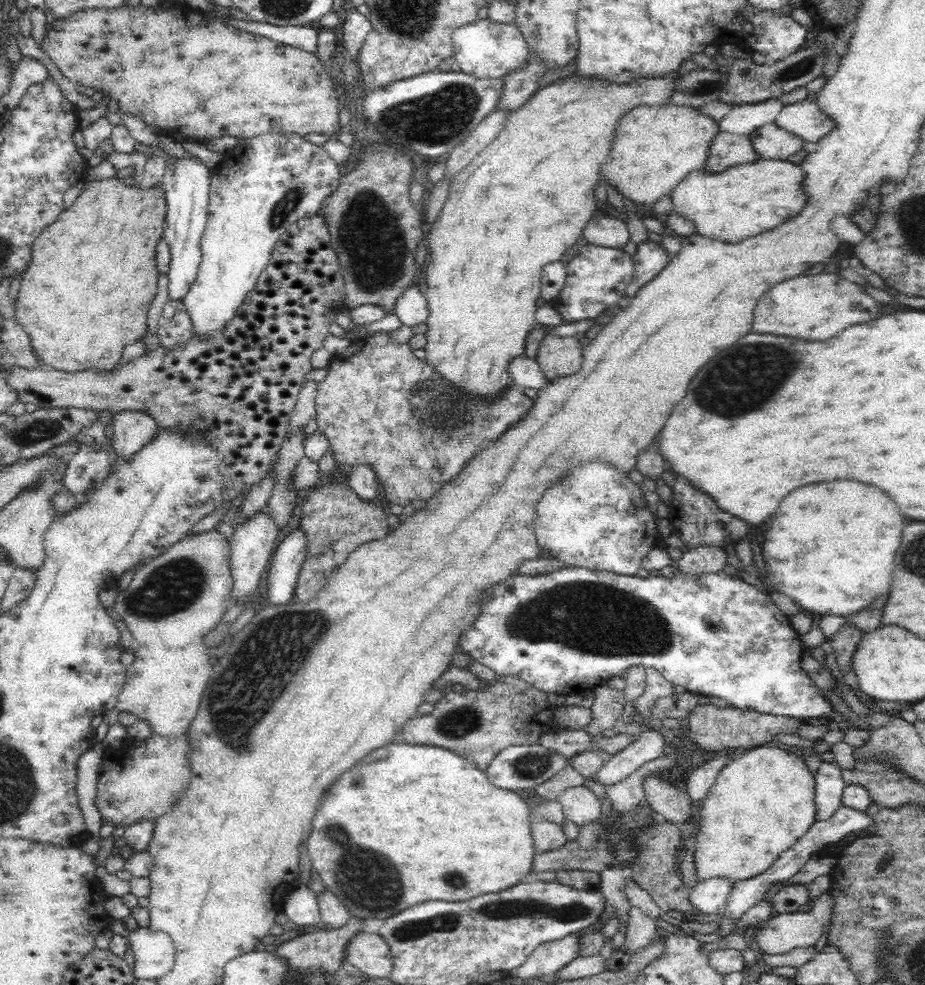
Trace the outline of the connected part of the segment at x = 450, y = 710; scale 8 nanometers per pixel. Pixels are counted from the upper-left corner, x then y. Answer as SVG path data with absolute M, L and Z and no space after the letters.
M502 677L498 680L488 680L486 690L468 690L465 694L455 693L450 689L434 704L432 712L424 716L415 715L409 719L400 730L402 742L411 745L439 746L450 749L462 758L471 760L480 770L485 771L492 759L507 746L539 744L540 737L550 731L559 730L555 723L555 710L548 702L546 693L536 690L526 682L516 677Z

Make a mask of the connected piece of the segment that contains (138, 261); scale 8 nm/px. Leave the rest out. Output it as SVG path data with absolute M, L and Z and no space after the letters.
M114 176L85 182L72 207L41 230L32 245L30 264L22 275L15 319L28 333L32 349L42 362L68 372L88 368L112 370L120 362L125 347L146 336L146 314L158 286L155 248L163 237L165 214L167 203L162 184L122 183Z

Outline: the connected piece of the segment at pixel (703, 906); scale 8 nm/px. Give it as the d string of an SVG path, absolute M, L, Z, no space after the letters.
M718 876L716 878L708 878L708 880L700 880L689 892L689 901L704 914L720 915L725 912L728 902L728 895L733 889L736 880L728 880Z

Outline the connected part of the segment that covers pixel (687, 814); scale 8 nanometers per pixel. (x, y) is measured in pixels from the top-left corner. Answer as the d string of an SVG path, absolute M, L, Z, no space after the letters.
M657 773L646 777L643 789L647 803L659 819L672 823L676 827L695 820L690 797L664 777Z

